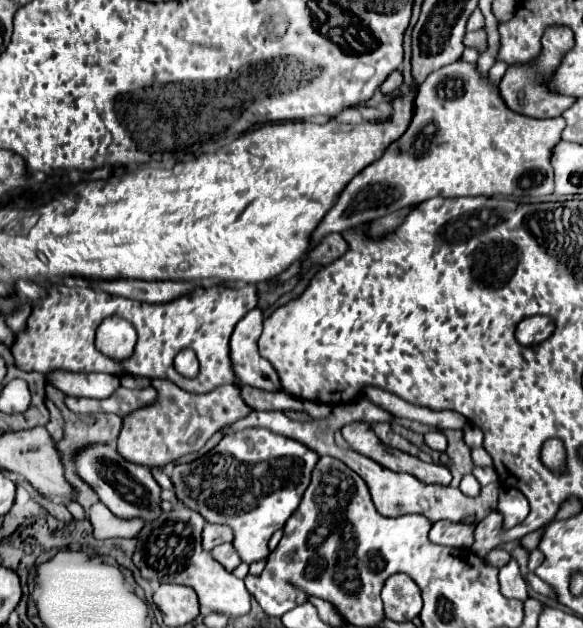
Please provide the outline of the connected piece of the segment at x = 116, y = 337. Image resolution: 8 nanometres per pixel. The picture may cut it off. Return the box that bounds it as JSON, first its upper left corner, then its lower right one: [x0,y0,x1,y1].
[96,317,136,359]

